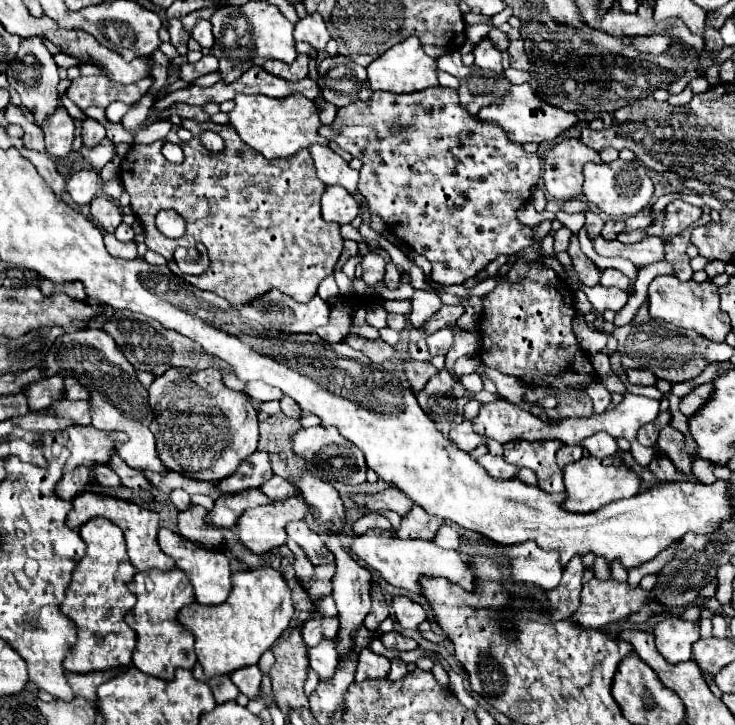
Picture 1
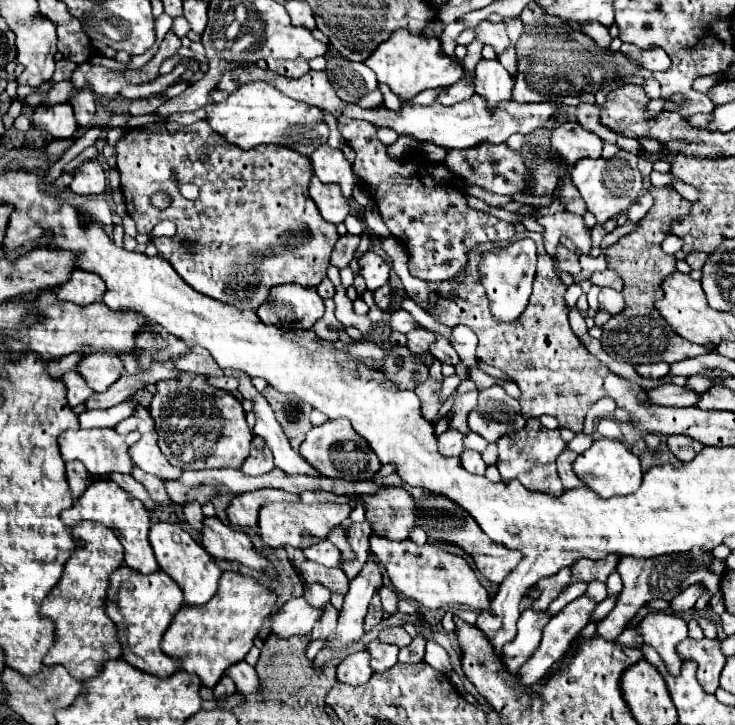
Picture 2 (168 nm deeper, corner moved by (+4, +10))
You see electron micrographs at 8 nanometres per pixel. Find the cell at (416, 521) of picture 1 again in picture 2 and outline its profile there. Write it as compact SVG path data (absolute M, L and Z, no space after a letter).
M383 487L377 495L363 497L373 533L403 541L419 521L419 507L405 487Z

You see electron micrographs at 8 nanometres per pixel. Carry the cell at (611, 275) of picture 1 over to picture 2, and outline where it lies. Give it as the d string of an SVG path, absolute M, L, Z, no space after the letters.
M605 269L601 273L593 273L591 275L591 283L599 285L599 287L607 285L607 287L613 287L613 289L621 289L623 287L623 279L615 271L611 271L611 269Z

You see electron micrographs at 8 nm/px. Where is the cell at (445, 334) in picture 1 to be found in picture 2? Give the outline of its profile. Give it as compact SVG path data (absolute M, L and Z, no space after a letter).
M413 329L407 335L407 347L413 353L429 353L433 343L435 343L435 333L431 333L427 329Z

